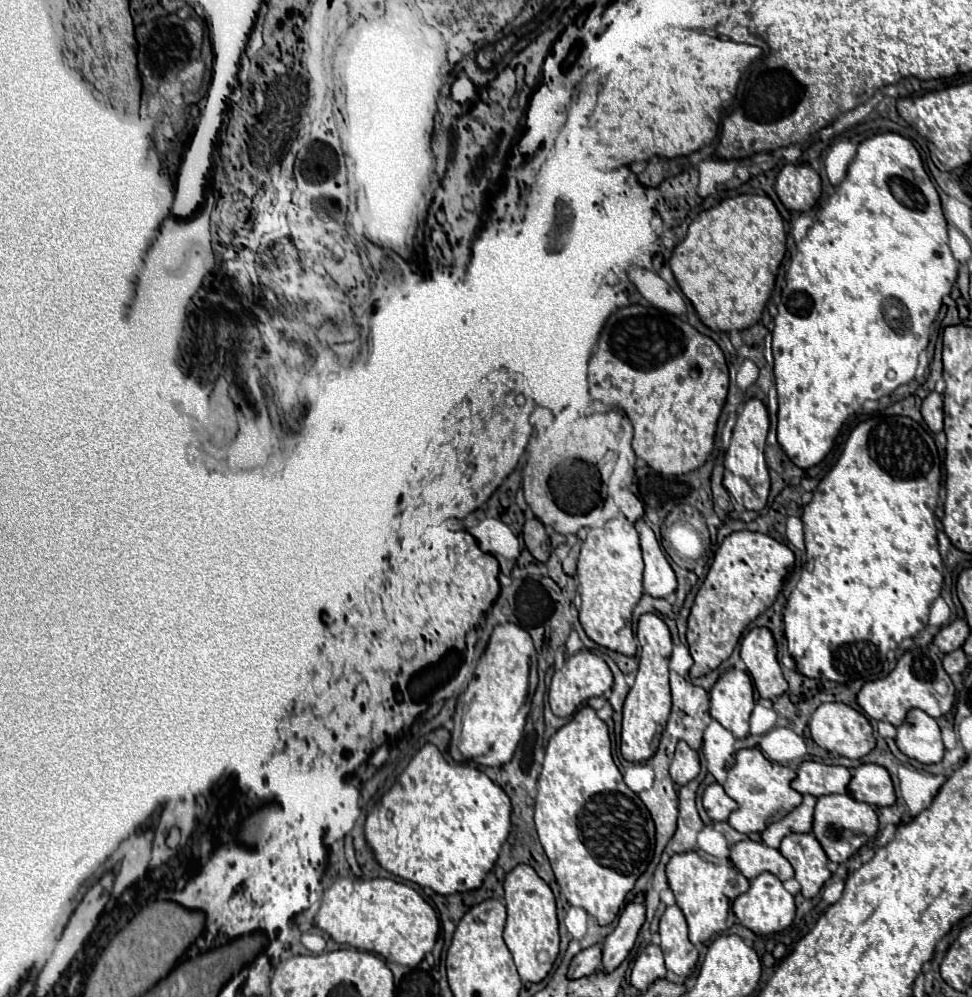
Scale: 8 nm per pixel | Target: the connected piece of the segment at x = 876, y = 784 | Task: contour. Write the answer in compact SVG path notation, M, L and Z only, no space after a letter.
M871 763L861 765L853 771L847 795L855 801L863 801L873 807L885 807L895 803L895 791L887 769Z

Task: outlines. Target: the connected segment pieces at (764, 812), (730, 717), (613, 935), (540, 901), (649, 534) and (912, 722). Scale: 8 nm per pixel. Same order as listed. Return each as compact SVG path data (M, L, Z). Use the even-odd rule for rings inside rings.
M757 747L737 751L735 765L729 769L727 781L723 785L725 793L739 803L739 807L727 819L729 825L739 833L759 833L769 823L783 819L803 801L803 797L797 791L793 791L789 785L793 779L795 779L795 771L791 767L781 763L775 763L775 765L769 763Z
M725 671L711 689L709 713L737 739L749 735L749 715L753 711L753 685L745 671Z
M637 893L619 917L617 927L603 941L603 971L613 971L633 949L637 933L645 923L645 893Z
M517 865L505 877L505 907L507 923L503 931L505 945L509 947L519 977L523 981L543 981L559 953L559 921L555 909L555 897L549 885L535 873L531 865Z
M643 519L635 521L635 529L641 539L643 561L645 561L645 579L643 579L645 593L649 593L651 597L665 597L673 593L677 589L677 579L667 557L661 551L659 541L655 539L655 533L647 527Z
M911 709L905 723L897 727L895 743L901 753L919 763L939 763L945 747L941 741L939 725L921 709Z

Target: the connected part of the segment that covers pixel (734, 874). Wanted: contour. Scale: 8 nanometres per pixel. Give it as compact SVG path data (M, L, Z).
M697 849L673 855L665 871L669 879L669 889L673 891L677 905L687 919L689 939L695 945L709 941L713 935L729 929L735 923L731 903L737 895L749 889L749 881L737 871L737 867L729 859L719 859Z

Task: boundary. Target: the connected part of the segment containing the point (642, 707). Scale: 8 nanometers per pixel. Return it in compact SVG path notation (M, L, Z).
M645 613L637 625L639 639L639 669L635 685L631 687L623 703L623 731L621 731L621 753L627 761L643 763L653 757L659 745L659 737L665 729L671 711L669 693L669 657L671 657L671 635L659 615Z

